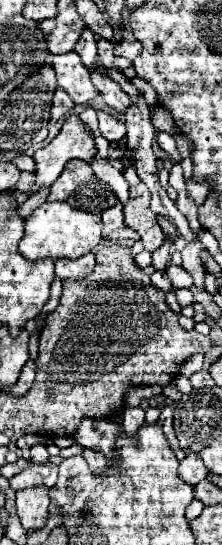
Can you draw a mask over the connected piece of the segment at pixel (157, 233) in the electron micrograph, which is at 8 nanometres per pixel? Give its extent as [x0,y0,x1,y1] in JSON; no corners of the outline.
[125,182,165,252]

